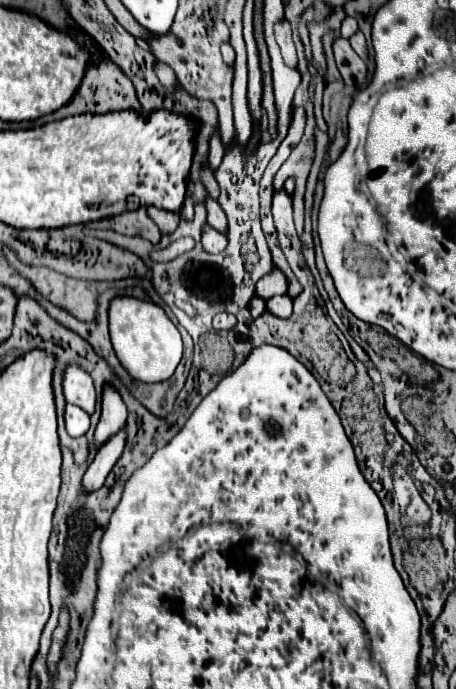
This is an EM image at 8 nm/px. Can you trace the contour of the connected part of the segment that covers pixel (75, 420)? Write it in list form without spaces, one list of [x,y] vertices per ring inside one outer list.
[[[66,403],[64,423],[66,423],[66,431],[70,437],[80,437],[80,435],[86,435],[88,427],[90,427],[90,415],[84,409],[80,409],[72,403]]]

